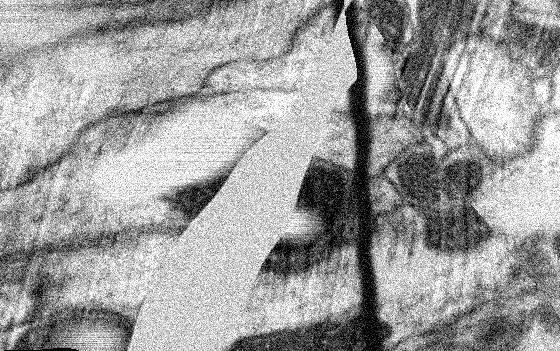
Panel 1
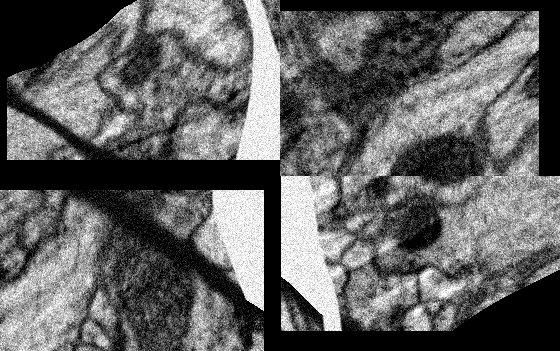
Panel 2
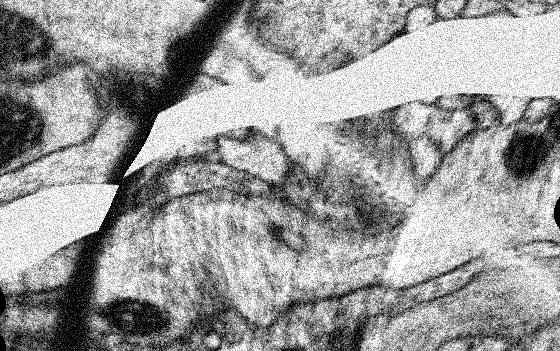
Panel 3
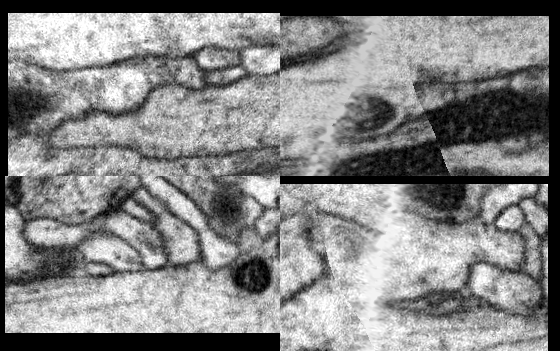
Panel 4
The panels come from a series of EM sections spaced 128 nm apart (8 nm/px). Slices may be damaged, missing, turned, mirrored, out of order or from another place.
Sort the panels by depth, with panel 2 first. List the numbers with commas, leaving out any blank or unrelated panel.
2, 3, 4, 1

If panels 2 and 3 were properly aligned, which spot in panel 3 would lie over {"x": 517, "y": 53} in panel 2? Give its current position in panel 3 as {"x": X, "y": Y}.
{"x": 17, "y": 175}

